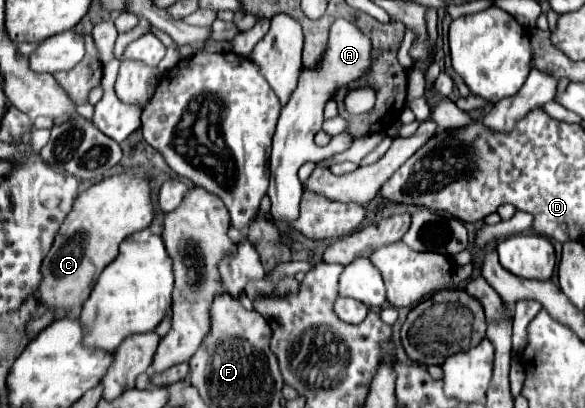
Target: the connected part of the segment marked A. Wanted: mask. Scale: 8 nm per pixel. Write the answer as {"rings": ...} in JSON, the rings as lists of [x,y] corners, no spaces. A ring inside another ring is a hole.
{"rings":[[[338,19],[334,21],[334,25],[330,27],[330,41],[328,41],[328,49],[322,57],[322,63],[318,65],[318,71],[314,69],[304,69],[300,79],[298,79],[298,87],[294,89],[294,93],[290,95],[288,105],[282,109],[280,119],[278,119],[278,127],[272,139],[272,153],[270,153],[270,187],[268,187],[268,197],[272,199],[272,217],[276,221],[276,227],[280,231],[280,243],[284,247],[290,247],[288,241],[292,241],[292,227],[290,223],[298,219],[300,213],[300,199],[302,199],[302,183],[298,179],[298,169],[306,163],[318,163],[326,157],[332,157],[344,149],[348,149],[352,145],[352,137],[350,135],[336,135],[332,137],[332,141],[326,147],[318,147],[314,143],[314,135],[316,131],[320,131],[322,127],[322,111],[326,101],[330,99],[332,91],[338,89],[340,85],[352,83],[356,81],[362,73],[366,73],[370,67],[370,41],[368,37],[364,37],[360,33],[360,29],[356,29],[352,23],[348,23],[346,19]]]}

